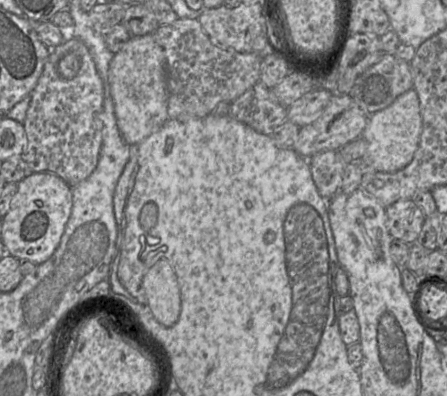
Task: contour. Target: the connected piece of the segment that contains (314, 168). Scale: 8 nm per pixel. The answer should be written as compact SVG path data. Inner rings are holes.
M323 151L307 158L313 181L319 194L326 200L341 191L343 172L347 163L339 151Z

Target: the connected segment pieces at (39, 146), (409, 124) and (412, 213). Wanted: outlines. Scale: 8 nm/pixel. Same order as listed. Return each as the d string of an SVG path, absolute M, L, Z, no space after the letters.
M70 34L62 44L50 48L42 75L29 94L30 102L22 122L27 146L21 158L30 171L54 173L70 186L75 186L90 176L97 166L102 146L104 96L103 81L88 48L81 40Z
M412 88L385 109L372 114L361 135L366 151L362 166L367 171L393 173L405 168L413 159L422 132L422 117L417 92Z
M410 199L386 207L386 226L393 239L414 244L425 221L423 211Z

